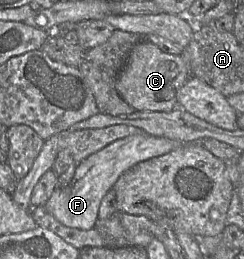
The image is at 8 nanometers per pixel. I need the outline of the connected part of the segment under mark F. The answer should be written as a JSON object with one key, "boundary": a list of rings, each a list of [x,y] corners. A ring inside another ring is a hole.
{"boundary":[[[149,134],[131,135],[116,140],[78,163],[72,181],[67,186],[57,186],[43,207],[67,227],[90,230],[95,227],[98,219],[101,200],[113,189],[124,172],[140,162],[165,155],[181,145],[178,141]]]}

